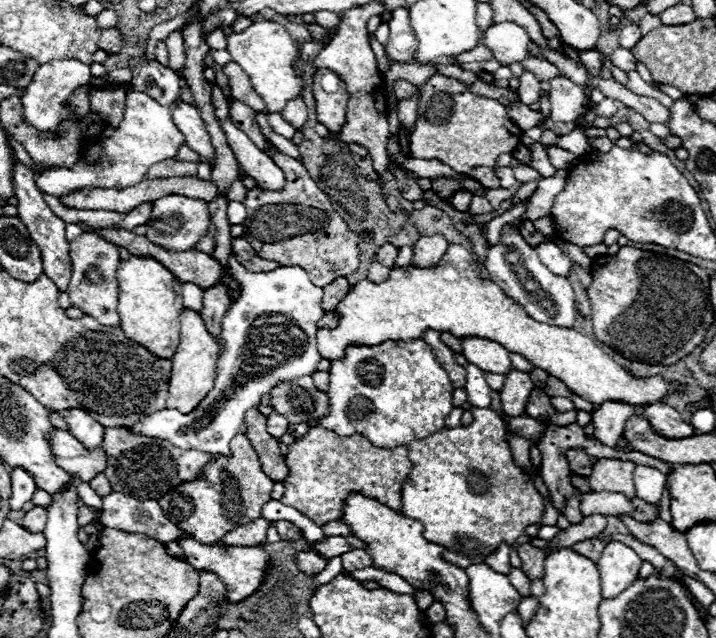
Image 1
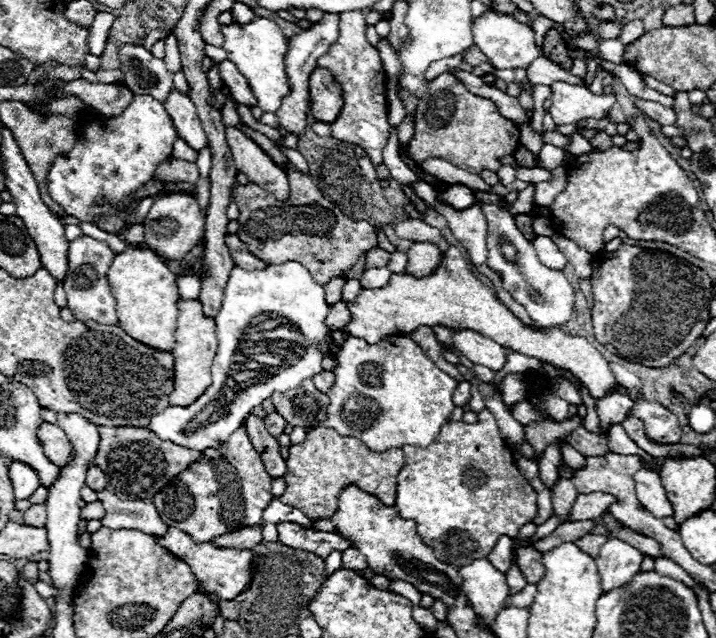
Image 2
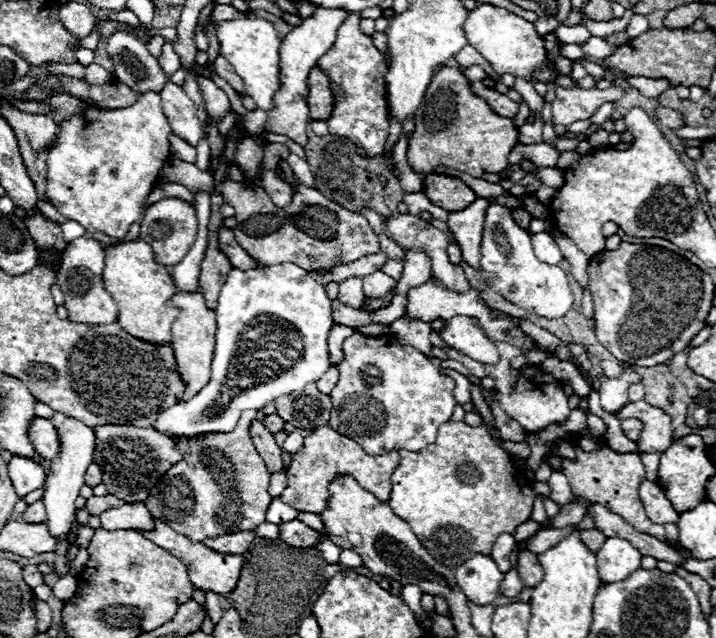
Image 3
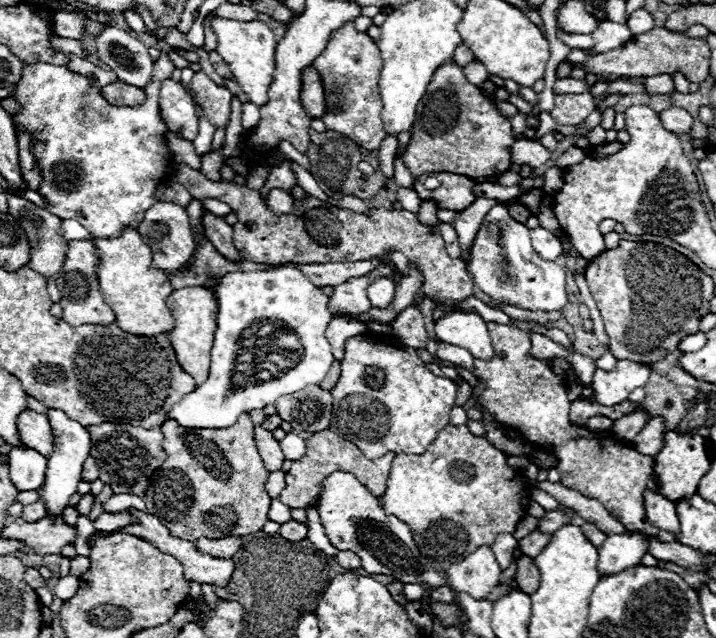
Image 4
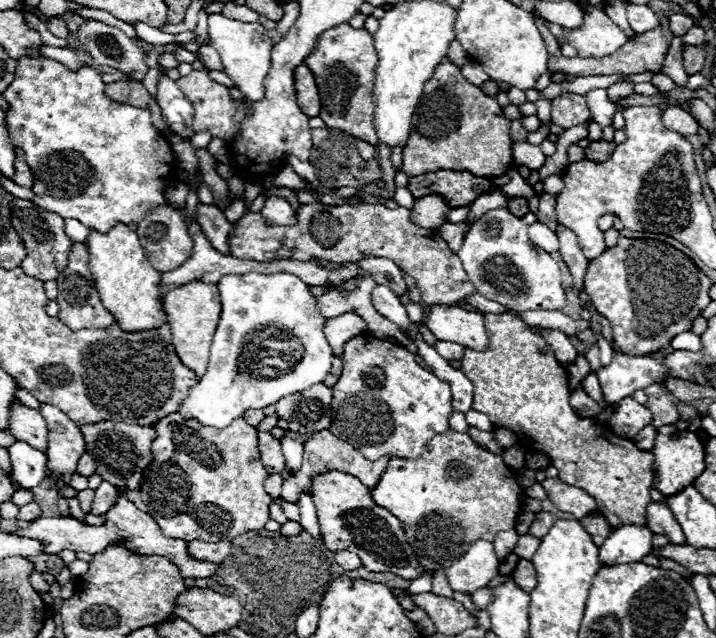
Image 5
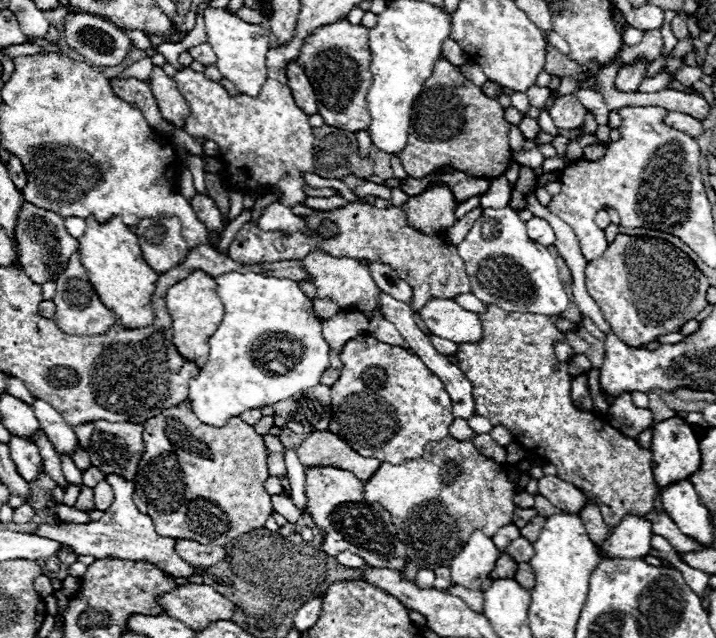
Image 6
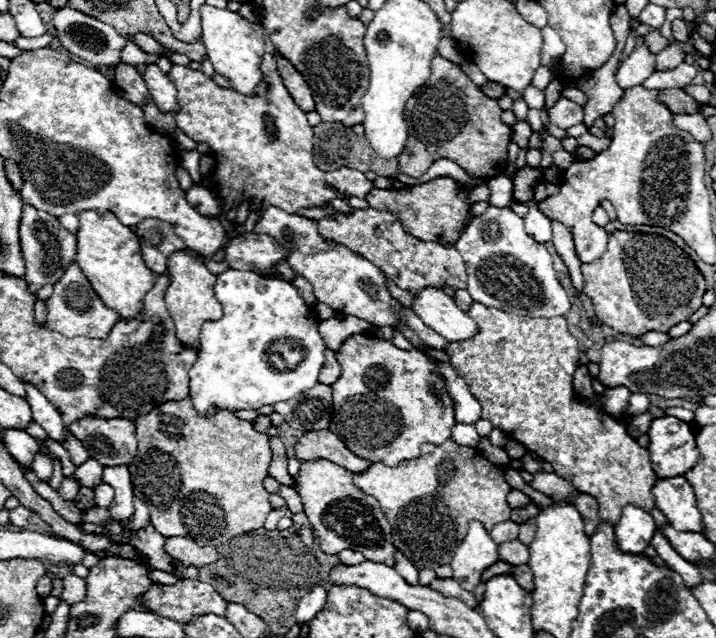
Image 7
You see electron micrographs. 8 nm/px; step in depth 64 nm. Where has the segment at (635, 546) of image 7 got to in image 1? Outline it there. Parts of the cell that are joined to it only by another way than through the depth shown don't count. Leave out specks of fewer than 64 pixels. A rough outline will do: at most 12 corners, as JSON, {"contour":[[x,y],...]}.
{"contour":[[608,542],[596,564],[602,596],[614,598],[638,578],[642,558]]}

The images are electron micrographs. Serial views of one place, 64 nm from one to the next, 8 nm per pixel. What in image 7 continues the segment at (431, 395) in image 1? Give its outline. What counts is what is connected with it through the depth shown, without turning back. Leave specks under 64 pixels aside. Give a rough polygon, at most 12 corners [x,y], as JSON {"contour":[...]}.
{"contour":[[354,334],[330,432],[396,466],[456,424],[424,352]]}

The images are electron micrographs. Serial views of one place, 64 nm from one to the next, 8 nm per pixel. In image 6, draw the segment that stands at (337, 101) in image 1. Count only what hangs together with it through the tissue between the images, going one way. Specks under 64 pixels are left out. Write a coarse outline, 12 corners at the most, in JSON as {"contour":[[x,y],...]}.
{"contour":[[286,64],[288,86],[306,114],[316,114],[314,88],[304,70]]}

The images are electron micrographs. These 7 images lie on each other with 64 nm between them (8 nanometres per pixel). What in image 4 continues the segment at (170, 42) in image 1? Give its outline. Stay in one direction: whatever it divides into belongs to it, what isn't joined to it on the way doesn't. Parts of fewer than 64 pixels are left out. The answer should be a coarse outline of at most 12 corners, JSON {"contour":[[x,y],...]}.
{"contour":[[160,54],[140,106],[34,62],[10,96],[46,210],[120,236],[172,154]]}

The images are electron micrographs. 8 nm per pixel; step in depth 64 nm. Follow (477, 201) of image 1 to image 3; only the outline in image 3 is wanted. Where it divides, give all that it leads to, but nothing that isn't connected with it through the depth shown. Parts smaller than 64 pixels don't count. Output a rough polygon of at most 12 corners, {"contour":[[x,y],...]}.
{"contour":[[506,206],[486,210],[478,274],[538,316],[572,306],[566,272],[534,256]]}

